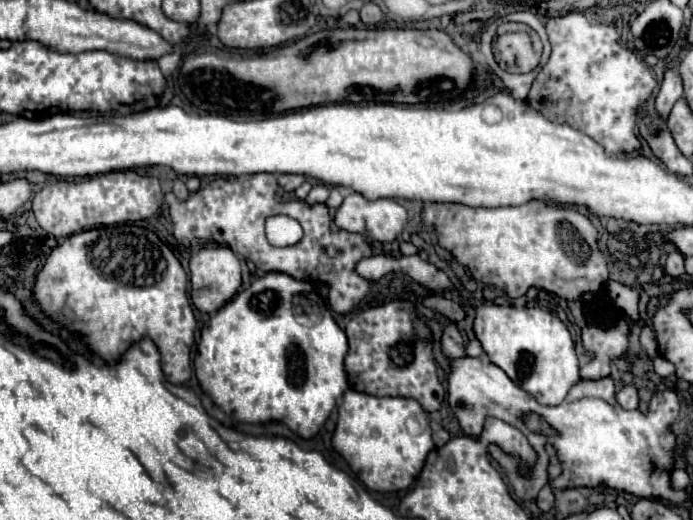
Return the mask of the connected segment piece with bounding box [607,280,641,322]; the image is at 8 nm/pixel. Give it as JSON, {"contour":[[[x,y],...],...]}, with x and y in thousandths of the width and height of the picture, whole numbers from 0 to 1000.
{"contour":[[[882,538],[882,542],[876,542],[876,562],[885,573],[887,588],[893,596],[899,596],[899,604],[908,615],[916,615],[916,619],[925,615],[925,608],[919,600],[919,585],[922,585],[922,562],[919,558],[913,558],[908,550],[899,550],[899,546]]]}

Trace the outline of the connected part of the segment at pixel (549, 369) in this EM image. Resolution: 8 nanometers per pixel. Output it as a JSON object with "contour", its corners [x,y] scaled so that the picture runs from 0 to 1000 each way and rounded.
{"contour":[[[691,588],[683,638],[703,677],[706,692],[720,704],[746,742],[760,750],[778,777],[804,781],[815,769],[835,727],[835,696],[827,650],[818,627],[781,592],[743,588]]]}

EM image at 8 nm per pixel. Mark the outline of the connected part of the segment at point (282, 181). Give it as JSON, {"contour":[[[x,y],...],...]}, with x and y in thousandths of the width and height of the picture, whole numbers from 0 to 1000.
{"contour":[[[405,335],[403,338],[403,358],[414,369],[429,365],[437,350],[440,350],[440,338],[429,338],[429,335]]]}

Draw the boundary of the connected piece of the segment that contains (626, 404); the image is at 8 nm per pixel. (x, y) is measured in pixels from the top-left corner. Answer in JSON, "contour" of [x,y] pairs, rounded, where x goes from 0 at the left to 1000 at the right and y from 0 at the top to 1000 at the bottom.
{"contour":[[[902,742],[893,758],[890,758],[890,773],[902,785],[902,788],[916,788],[922,781],[922,750],[916,742]]]}

